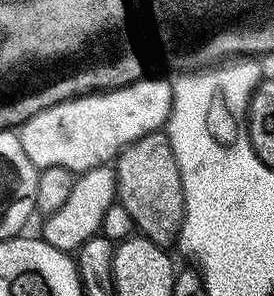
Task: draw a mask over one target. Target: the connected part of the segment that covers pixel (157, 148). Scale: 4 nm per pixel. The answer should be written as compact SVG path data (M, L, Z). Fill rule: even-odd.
M167 133L147 134L134 140L115 159L116 197L130 214L133 227L163 248L175 247L184 223L184 189L178 160Z

